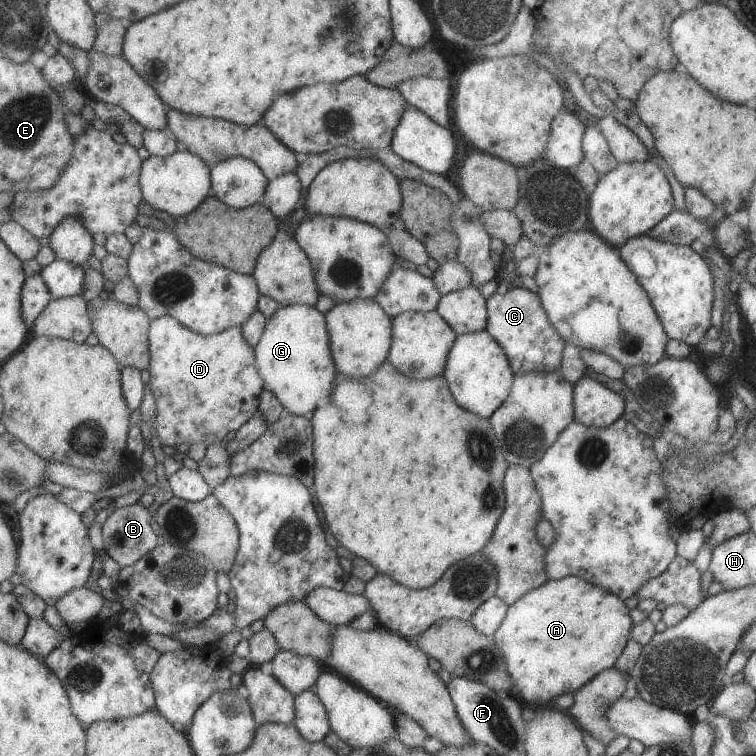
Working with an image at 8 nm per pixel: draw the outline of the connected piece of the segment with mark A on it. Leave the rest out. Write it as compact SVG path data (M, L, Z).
M575 576L550 579L508 605L506 618L493 638L505 656L507 671L514 686L513 694L526 704L550 706L557 696L570 692L574 694L599 672L614 667L630 639L633 622L629 611L617 594Z

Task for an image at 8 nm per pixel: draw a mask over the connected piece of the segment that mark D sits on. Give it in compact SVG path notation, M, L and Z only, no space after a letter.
M171 316L149 319L151 361L149 384L157 404L156 430L163 445L176 447L182 442L202 442L206 446L225 442L228 432L236 432L259 410L259 396L265 389L257 369L255 350L246 342L241 327L230 327L215 335L204 336L182 326Z

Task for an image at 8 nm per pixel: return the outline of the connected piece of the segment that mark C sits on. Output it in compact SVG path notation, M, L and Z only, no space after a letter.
M524 286L510 289L506 294L494 293L487 298L487 319L485 329L504 349L515 375L560 370L562 350L567 342L550 322L538 293Z

